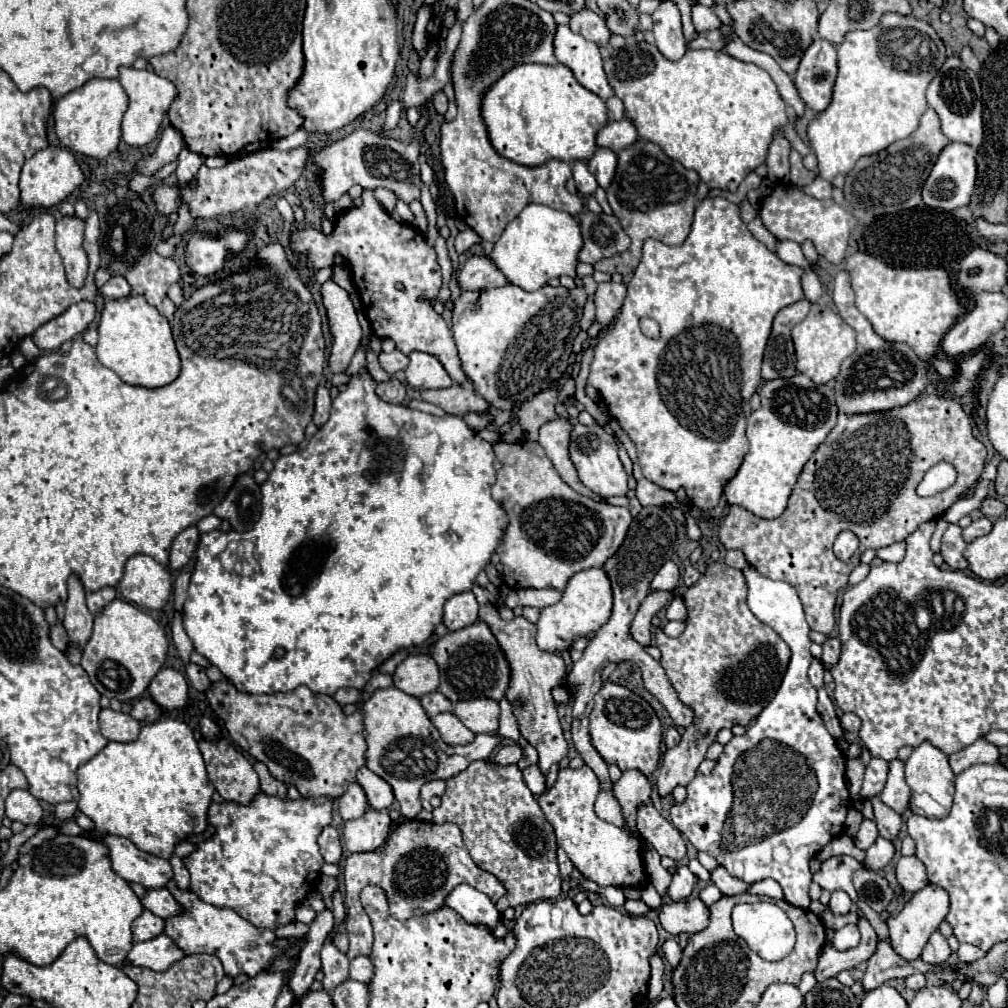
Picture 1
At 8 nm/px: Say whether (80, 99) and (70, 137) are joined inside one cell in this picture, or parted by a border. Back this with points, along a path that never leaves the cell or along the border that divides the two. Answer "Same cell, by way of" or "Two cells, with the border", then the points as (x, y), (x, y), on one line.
Same cell, by way of (94, 119), (76, 143), (72, 140)

